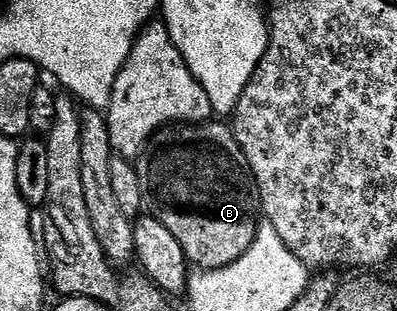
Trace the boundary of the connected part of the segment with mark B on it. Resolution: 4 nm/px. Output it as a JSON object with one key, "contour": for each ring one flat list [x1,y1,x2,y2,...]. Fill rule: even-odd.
{"contour":[[223,121,164,126,135,159,147,213,170,228,178,244,182,244,182,252,186,252,189,263,200,270,226,268,241,258,254,242,258,219,262,214,260,189,256,187,250,164,232,134,231,125,224,123,223,126,220,122]]}

